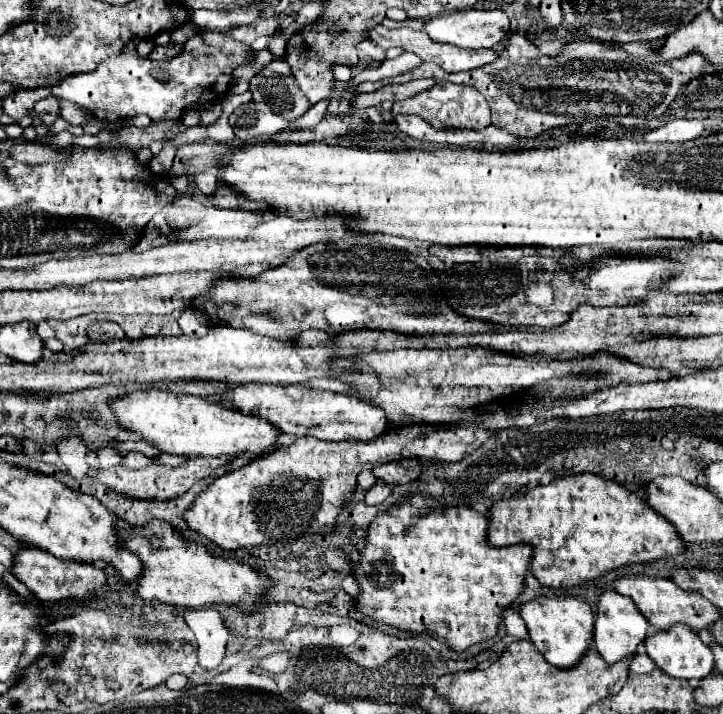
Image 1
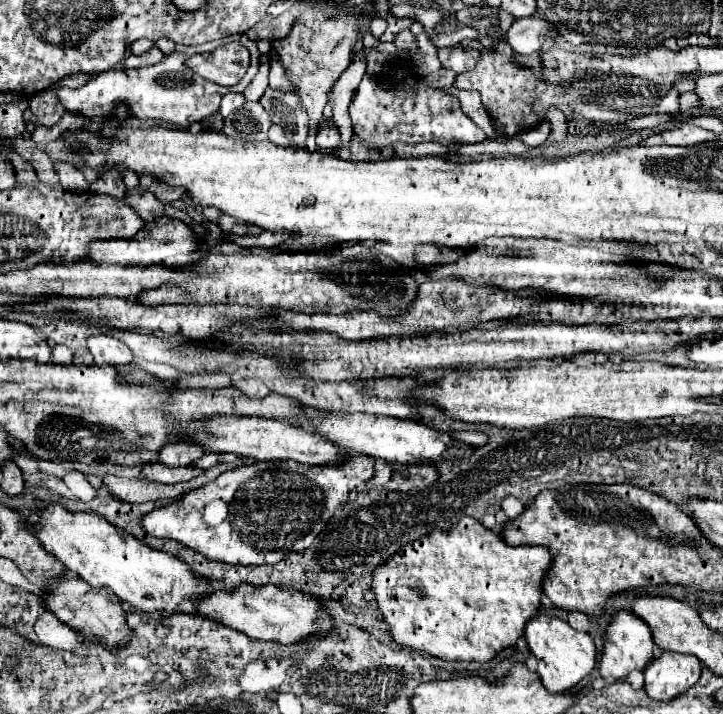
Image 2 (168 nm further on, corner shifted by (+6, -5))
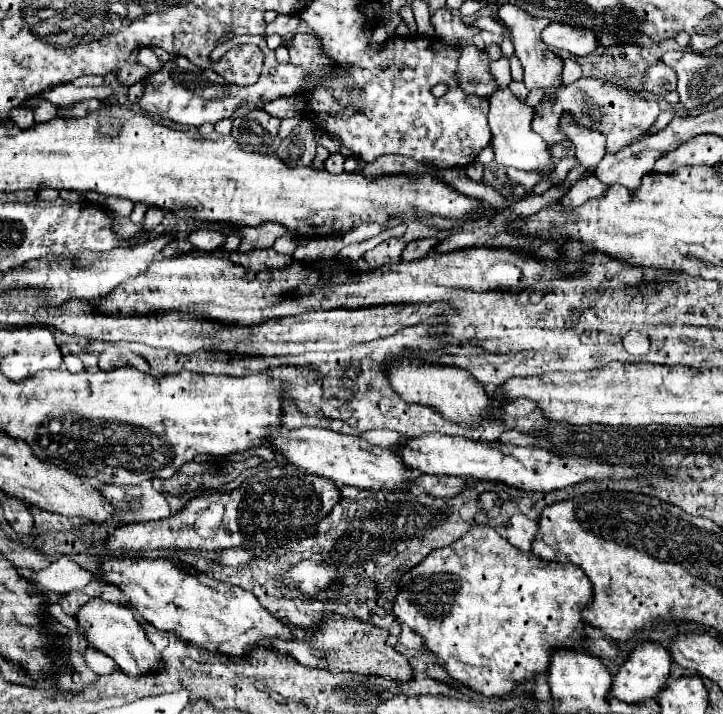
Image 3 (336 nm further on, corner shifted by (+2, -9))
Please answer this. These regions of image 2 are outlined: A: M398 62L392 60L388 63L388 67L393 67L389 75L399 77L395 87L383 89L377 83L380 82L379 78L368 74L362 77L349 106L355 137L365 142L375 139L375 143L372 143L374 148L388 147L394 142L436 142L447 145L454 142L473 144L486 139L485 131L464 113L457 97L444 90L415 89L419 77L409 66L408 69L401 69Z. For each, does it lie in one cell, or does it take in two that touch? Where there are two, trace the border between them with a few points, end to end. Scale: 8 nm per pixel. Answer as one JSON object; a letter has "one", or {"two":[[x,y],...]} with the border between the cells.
{"A":"one"}

